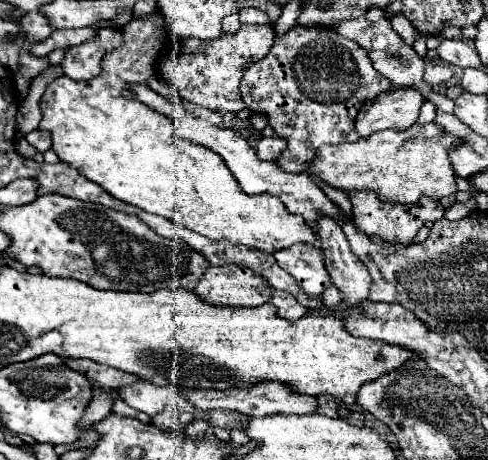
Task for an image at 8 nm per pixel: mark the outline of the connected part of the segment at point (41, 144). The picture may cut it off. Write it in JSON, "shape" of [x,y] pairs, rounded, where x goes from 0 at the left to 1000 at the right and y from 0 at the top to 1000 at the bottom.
{"shape":[[[68,283],[68,287],[59,287],[51,300],[55,300],[55,309],[68,313],[80,330],[96,330],[96,326],[105,322],[105,291],[92,287],[92,283]]]}

